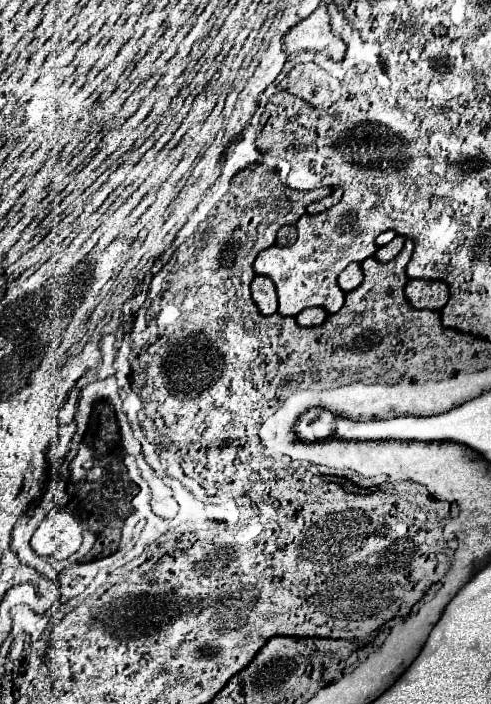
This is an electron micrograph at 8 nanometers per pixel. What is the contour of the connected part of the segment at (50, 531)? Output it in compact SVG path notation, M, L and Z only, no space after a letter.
M53 509L31 537L31 547L41 557L71 557L81 545L81 525L65 511Z

